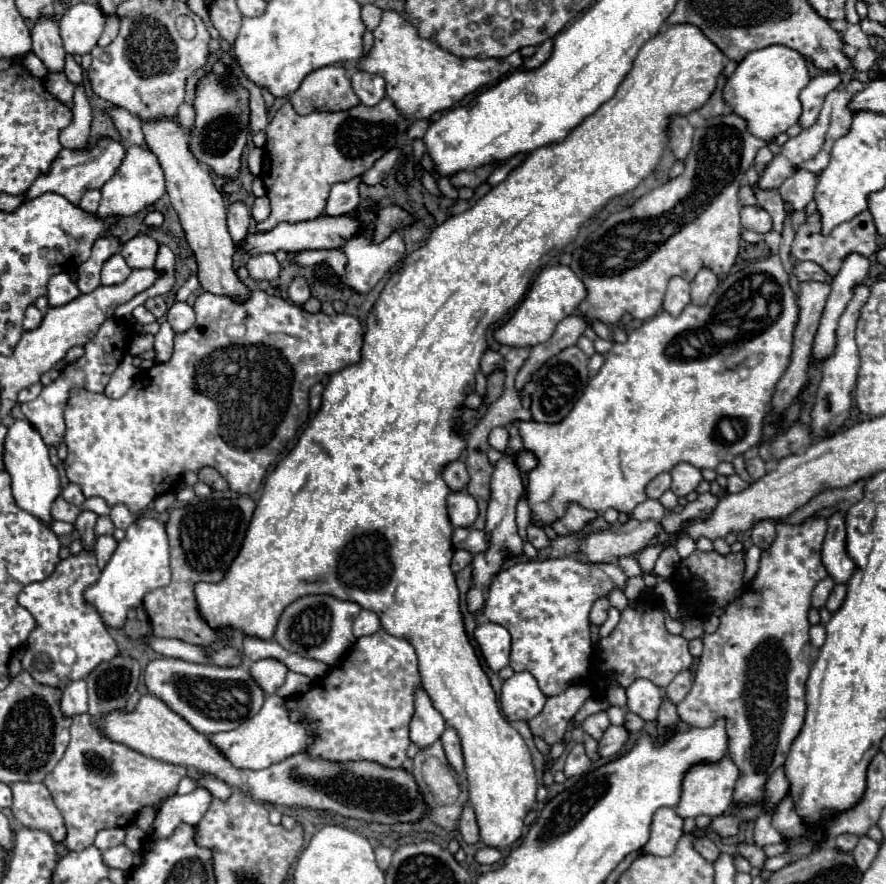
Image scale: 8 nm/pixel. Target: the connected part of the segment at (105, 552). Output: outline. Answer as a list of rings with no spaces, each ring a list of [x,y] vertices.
[[[98,536],[96,538],[94,550],[96,550],[96,558],[98,558],[98,568],[104,568],[106,566],[106,562],[110,560],[110,556],[116,550],[116,544],[118,542],[112,536]]]

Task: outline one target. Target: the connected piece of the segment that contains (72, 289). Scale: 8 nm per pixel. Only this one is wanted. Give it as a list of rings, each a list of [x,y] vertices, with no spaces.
[[[66,272],[54,274],[48,280],[48,304],[50,306],[64,306],[72,300],[76,300],[82,292],[78,290],[78,286],[70,280],[70,276]]]

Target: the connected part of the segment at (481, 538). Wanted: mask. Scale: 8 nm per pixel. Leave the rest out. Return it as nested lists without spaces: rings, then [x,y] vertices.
[[[456,528],[454,536],[452,536],[452,544],[458,550],[468,550],[472,554],[484,552],[486,550],[486,532],[484,530],[476,530],[476,528]]]

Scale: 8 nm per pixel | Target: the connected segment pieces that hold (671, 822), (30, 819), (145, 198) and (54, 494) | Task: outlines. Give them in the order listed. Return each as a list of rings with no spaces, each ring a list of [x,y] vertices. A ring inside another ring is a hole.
[[[660,808],[654,818],[652,818],[652,830],[650,830],[650,840],[642,848],[646,854],[656,854],[656,856],[670,856],[684,834],[682,830],[682,818],[676,814],[674,808]]]
[[[14,782],[10,788],[14,794],[10,806],[14,818],[28,828],[48,832],[54,842],[62,842],[66,828],[48,788],[42,782]]]
[[[128,146],[120,168],[102,186],[100,192],[102,192],[102,200],[100,200],[100,208],[96,212],[98,218],[114,218],[114,216],[126,218],[126,216],[134,216],[134,214],[142,212],[144,208],[158,202],[162,198],[162,194],[166,192],[164,172],[160,170],[158,158],[148,150],[142,150],[138,146]]]
[[[16,418],[8,426],[8,434],[4,442],[4,470],[12,478],[12,494],[14,494],[16,504],[22,510],[30,512],[32,516],[36,516],[38,520],[46,524],[52,522],[50,506],[60,496],[60,478],[58,478],[56,468],[50,462],[48,446],[44,444],[40,432],[28,420]]]

